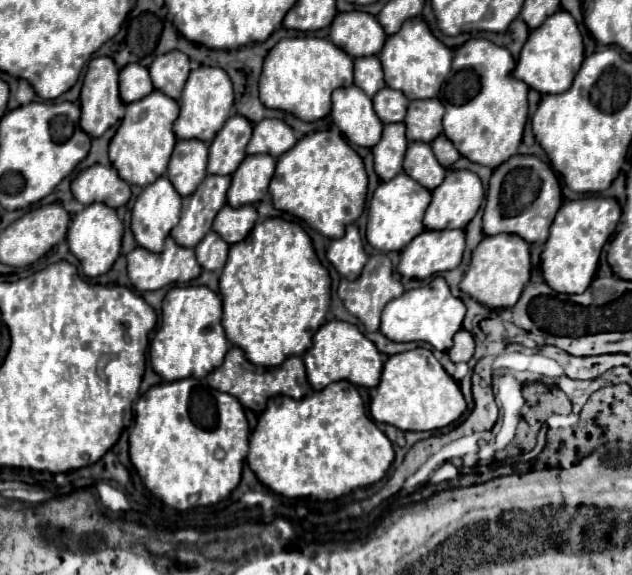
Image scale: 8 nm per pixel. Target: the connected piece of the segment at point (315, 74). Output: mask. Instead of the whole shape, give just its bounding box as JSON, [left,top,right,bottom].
[259,37,353,121]

